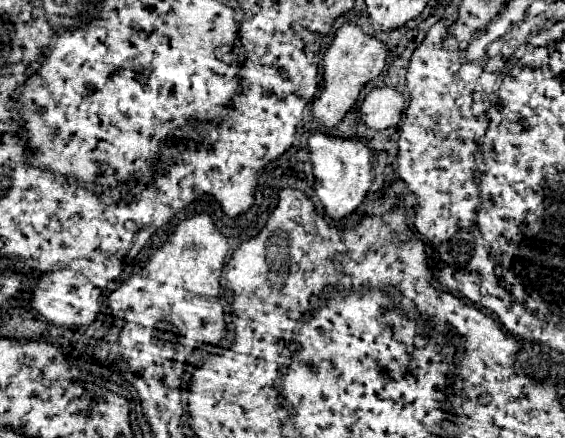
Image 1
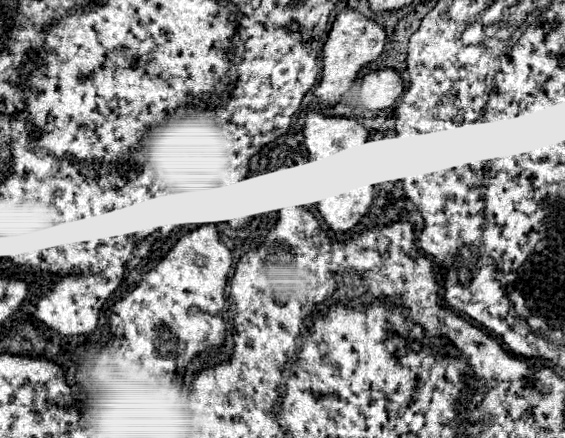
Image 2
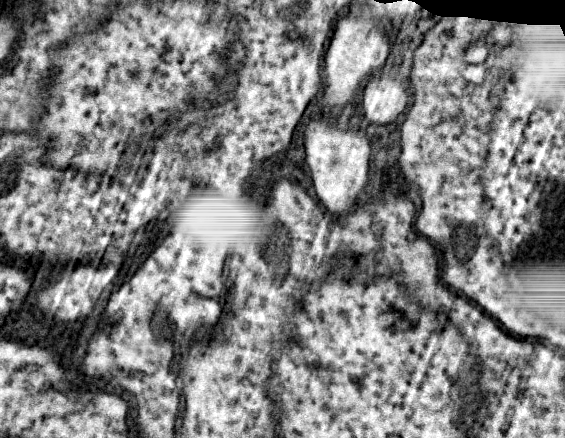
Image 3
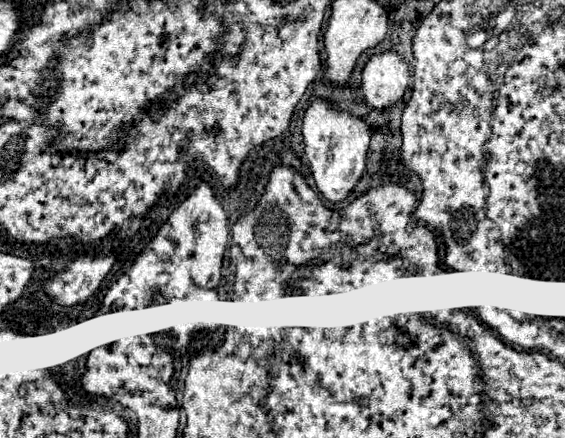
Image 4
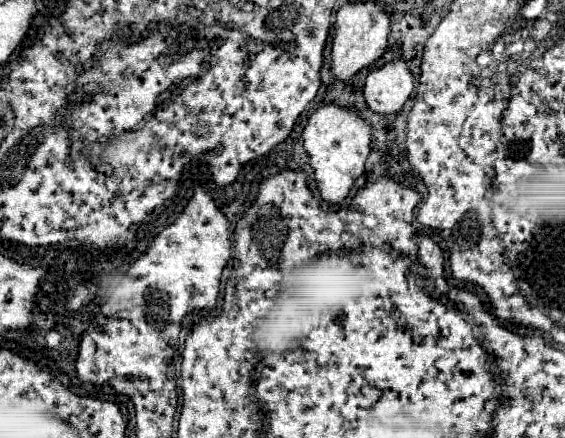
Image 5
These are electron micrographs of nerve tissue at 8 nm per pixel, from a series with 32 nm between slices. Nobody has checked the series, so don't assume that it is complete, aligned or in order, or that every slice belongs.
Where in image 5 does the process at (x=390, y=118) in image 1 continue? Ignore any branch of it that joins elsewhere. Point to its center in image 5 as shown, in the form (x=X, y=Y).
(x=387, y=90)

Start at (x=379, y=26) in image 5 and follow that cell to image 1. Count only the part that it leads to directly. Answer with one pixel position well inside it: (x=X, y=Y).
(x=355, y=58)

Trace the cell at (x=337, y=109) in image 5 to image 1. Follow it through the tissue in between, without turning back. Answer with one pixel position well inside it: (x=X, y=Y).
(x=342, y=167)

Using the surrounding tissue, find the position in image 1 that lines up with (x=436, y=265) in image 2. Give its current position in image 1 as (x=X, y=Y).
(x=433, y=247)

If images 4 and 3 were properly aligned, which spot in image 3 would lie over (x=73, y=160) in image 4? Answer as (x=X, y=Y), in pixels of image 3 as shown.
(x=74, y=173)

